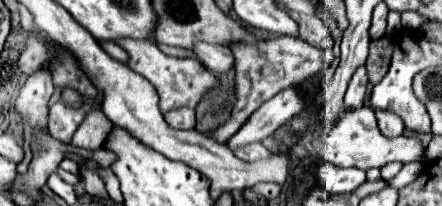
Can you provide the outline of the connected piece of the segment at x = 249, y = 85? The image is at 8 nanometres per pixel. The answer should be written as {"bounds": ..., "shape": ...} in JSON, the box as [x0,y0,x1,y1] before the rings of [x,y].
{"bounds":[210,37,334,145],"shape":[[[276,37],[276,39],[264,39],[264,41],[258,41],[254,45],[242,45],[242,43],[230,45],[230,49],[232,49],[232,53],[236,57],[238,101],[236,101],[236,105],[232,109],[230,119],[210,133],[210,137],[216,143],[224,145],[248,121],[252,111],[256,111],[272,95],[276,95],[284,87],[304,83],[310,77],[316,77],[316,75],[324,73],[334,61],[334,53],[332,51],[316,49],[316,47],[312,47],[306,41],[296,39],[296,37]]]}

